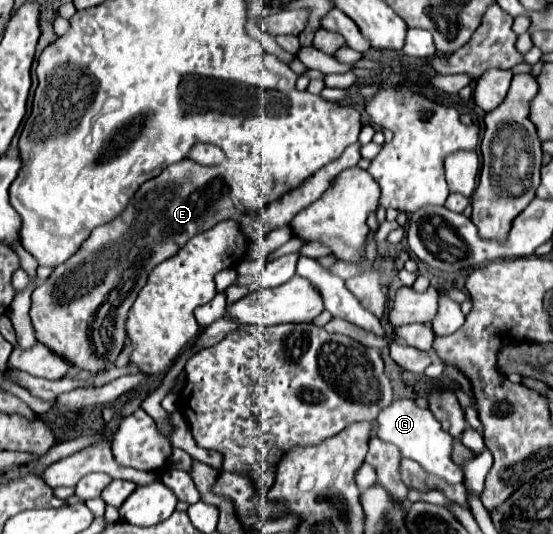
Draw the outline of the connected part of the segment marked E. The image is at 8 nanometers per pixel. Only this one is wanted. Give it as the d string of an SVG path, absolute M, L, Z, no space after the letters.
M185 159L165 167L161 175L145 181L137 189L127 209L113 223L93 229L93 233L81 245L81 249L71 259L55 267L51 277L33 291L29 317L37 341L53 349L57 355L65 357L77 369L97 373L113 365L127 339L125 333L127 313L133 301L137 299L137 293L145 287L149 273L161 261L173 257L197 233L207 231L219 221L233 219L241 213L245 213L245 207L239 199L239 191L235 189L233 179L227 175L223 165L199 165L197 161Z

